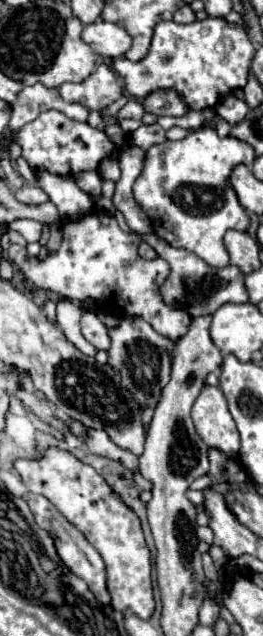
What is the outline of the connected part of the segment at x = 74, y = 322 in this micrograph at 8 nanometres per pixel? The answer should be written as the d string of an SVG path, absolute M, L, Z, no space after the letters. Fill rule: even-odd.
M59 299L57 301L57 325L63 329L65 337L85 355L95 355L97 349L81 335L81 325L79 317L83 315L83 307L71 303L69 299Z

